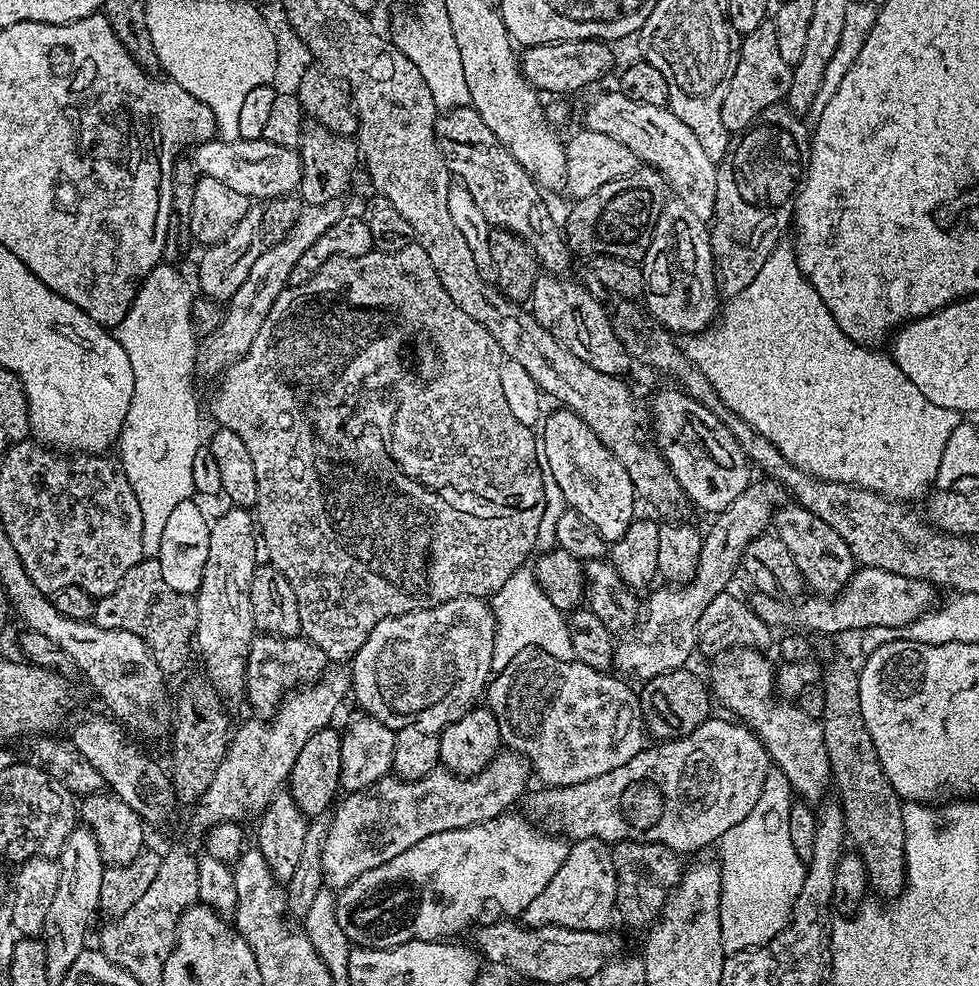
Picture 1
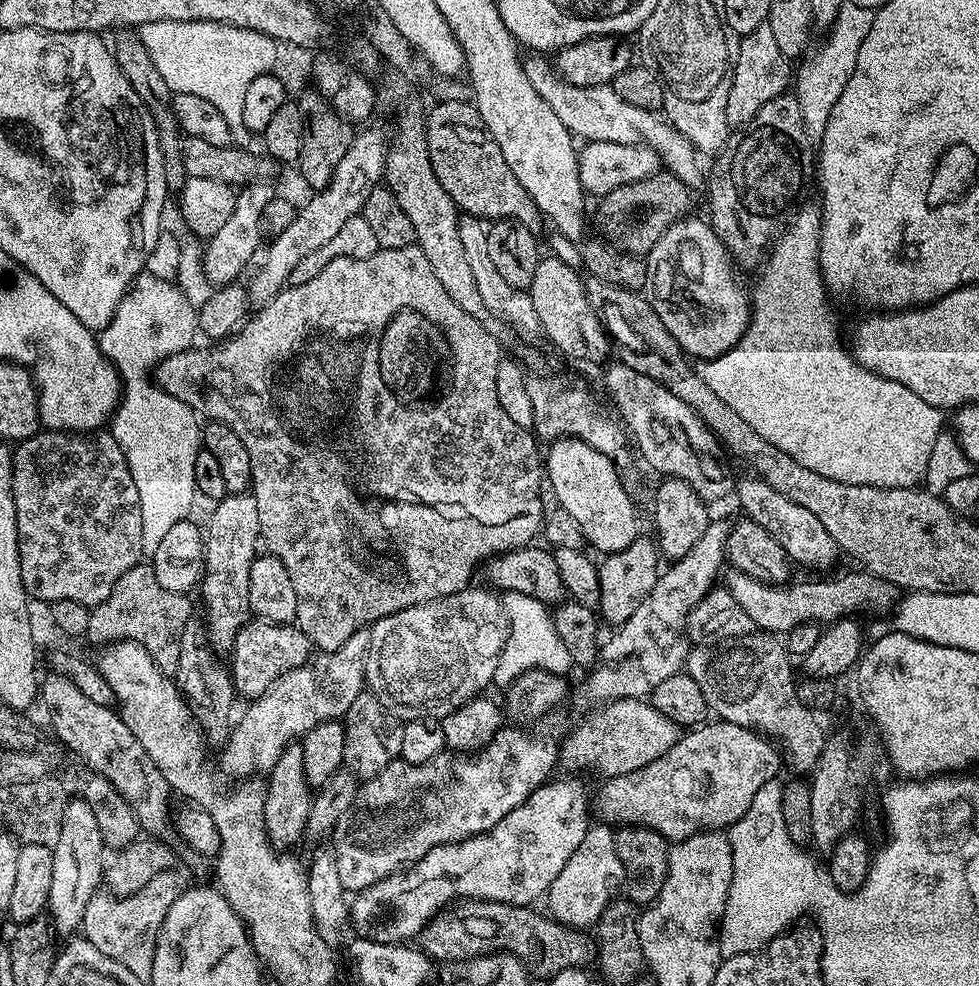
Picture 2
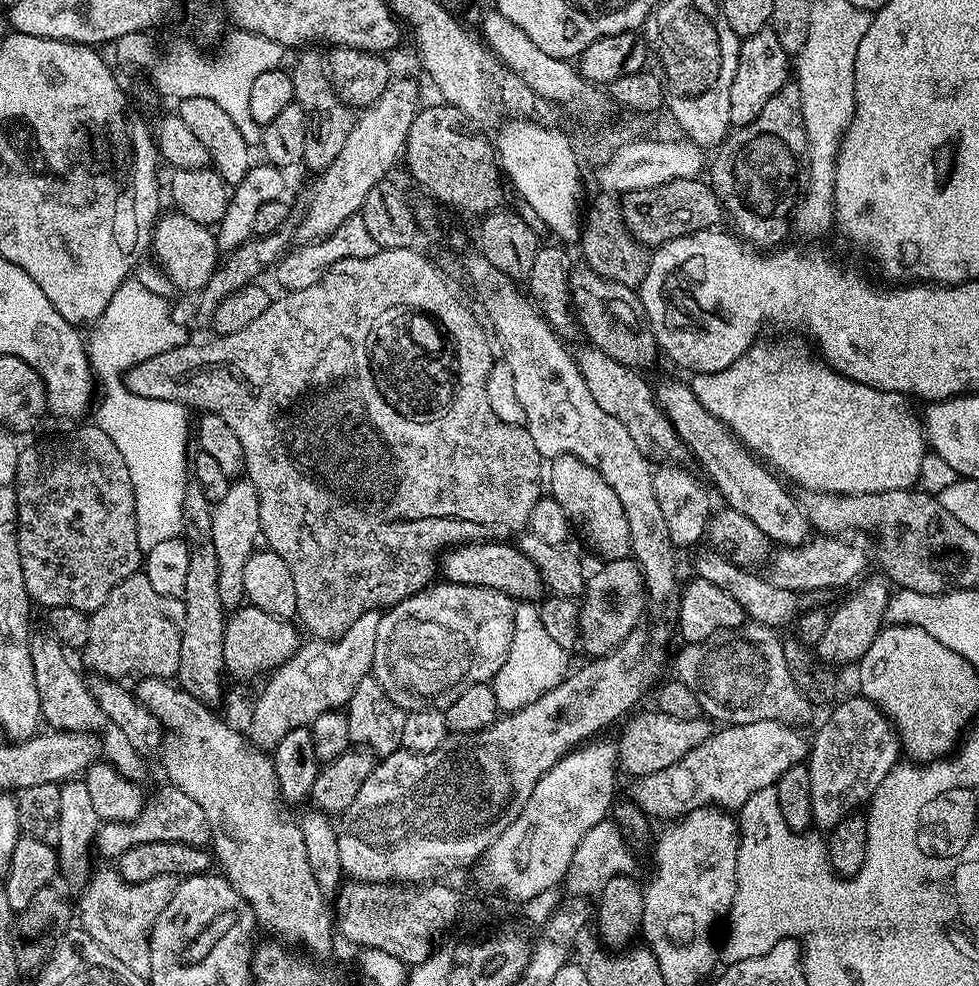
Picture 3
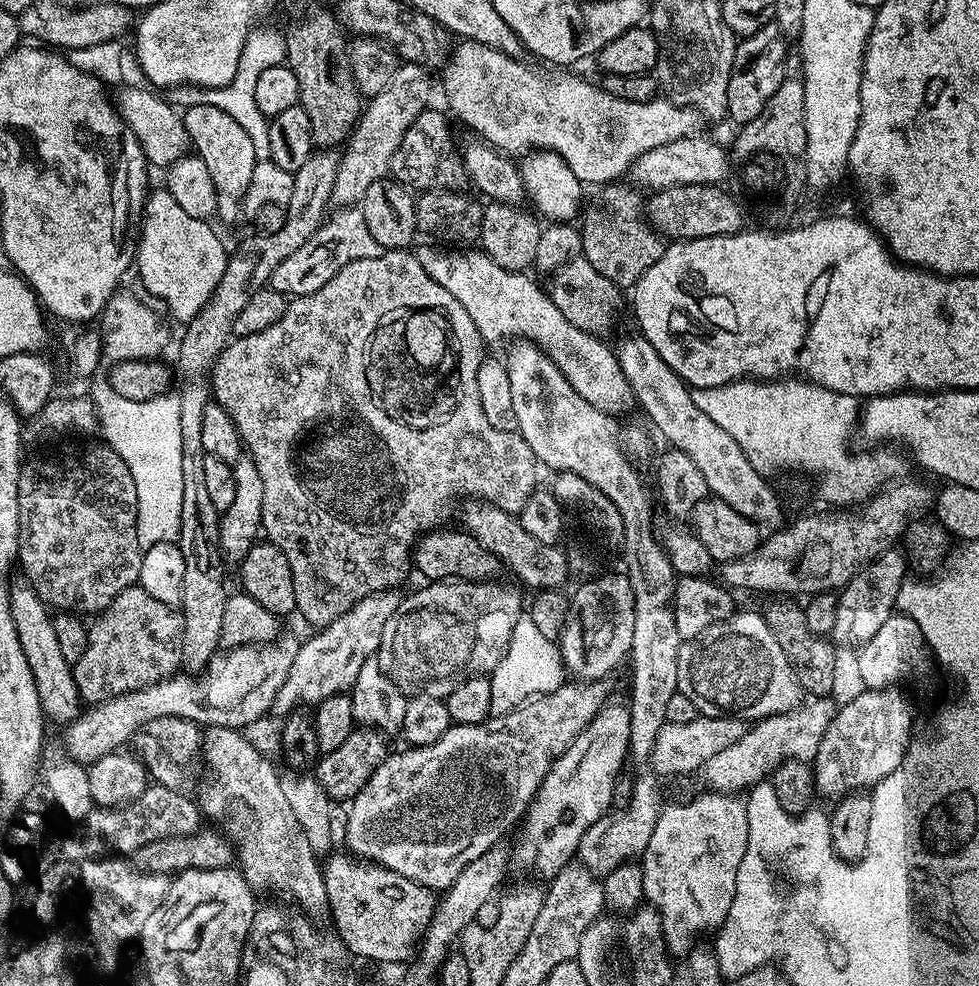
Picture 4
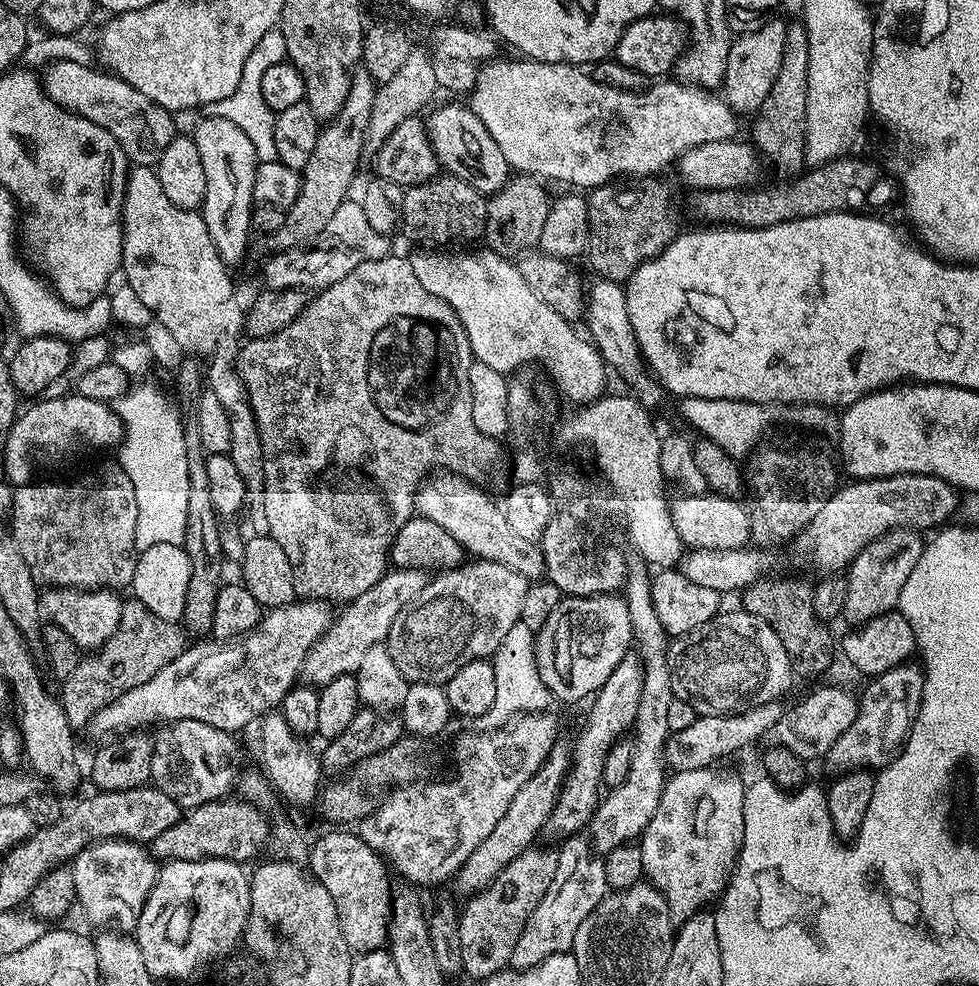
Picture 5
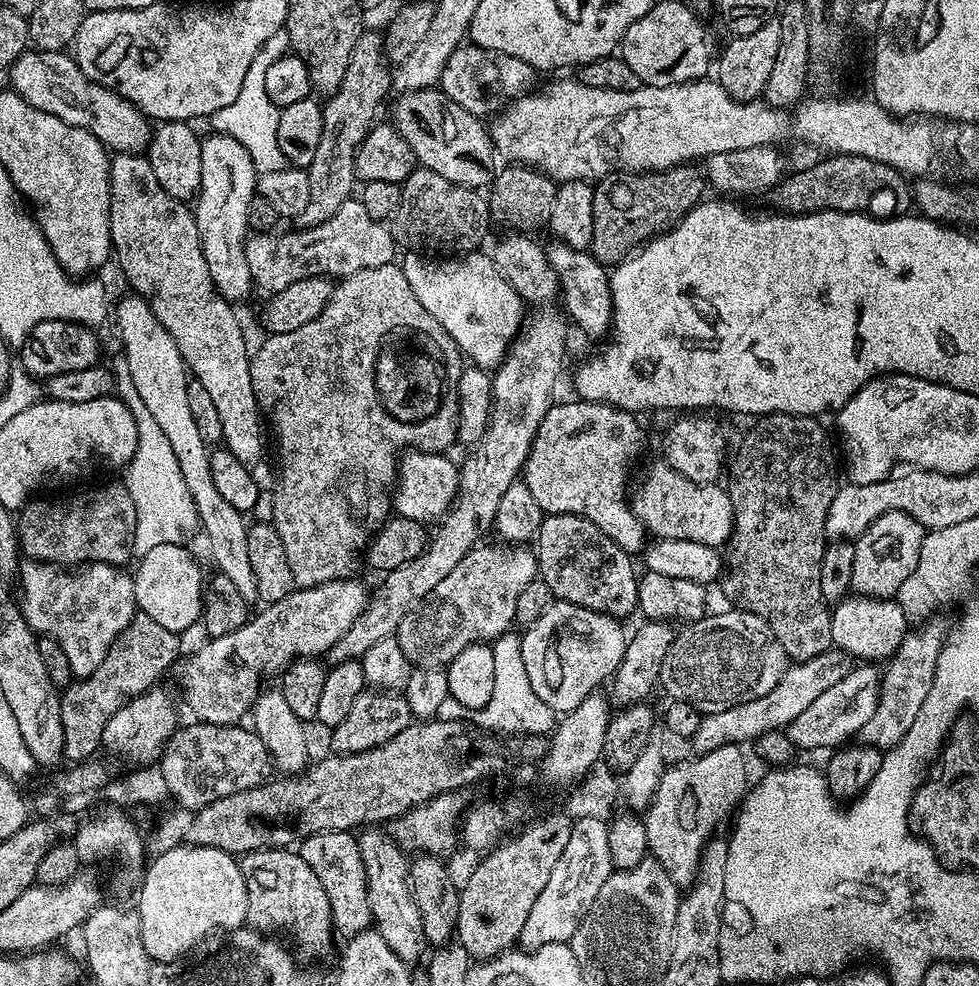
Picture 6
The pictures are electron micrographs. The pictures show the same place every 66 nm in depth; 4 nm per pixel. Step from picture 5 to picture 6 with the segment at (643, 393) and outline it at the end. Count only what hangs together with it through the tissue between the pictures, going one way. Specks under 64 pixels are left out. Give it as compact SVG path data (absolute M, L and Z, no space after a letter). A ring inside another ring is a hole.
M552 242L552 245L547 245L546 253L549 264L559 280L559 295L562 299L564 298L565 309L563 308L563 311L566 313L567 319L573 325L576 323L588 336L607 337L612 327L609 269L605 265L599 264L591 251L572 248L569 244Z

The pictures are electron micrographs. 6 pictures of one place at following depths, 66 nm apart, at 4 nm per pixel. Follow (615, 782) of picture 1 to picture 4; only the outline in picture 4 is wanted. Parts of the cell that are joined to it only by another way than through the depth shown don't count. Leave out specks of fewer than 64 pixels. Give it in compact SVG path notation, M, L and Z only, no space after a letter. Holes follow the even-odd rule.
M812 698L806 706L792 708L783 716L767 716L764 720L755 721L734 746L714 754L702 767L702 775L709 789L725 794L740 794L771 777L772 772L787 760L813 761L822 743L822 734L836 716L837 701L832 698Z

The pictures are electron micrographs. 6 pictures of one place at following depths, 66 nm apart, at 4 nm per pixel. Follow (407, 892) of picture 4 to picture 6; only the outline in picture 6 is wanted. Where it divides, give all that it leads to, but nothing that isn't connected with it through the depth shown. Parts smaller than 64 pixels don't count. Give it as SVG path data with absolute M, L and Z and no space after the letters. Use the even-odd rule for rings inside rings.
M319 832L303 837L299 841L298 851L306 866L310 866L314 874L318 874L322 890L326 890L326 898L330 900L333 929L339 935L341 932L344 938L368 930L373 918L370 903L367 902L367 876L357 837L352 832Z

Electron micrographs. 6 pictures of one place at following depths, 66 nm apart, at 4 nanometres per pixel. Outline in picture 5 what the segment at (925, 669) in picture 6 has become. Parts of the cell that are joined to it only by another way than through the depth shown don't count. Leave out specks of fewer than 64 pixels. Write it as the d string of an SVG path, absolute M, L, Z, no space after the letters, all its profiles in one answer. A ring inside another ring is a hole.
M905 662L869 680L872 681L865 686L864 693L859 693L856 717L850 722L850 730L846 730L846 734L842 734L828 751L826 763L833 768L833 773L885 768L908 743L908 735L922 702L924 674L921 665Z

